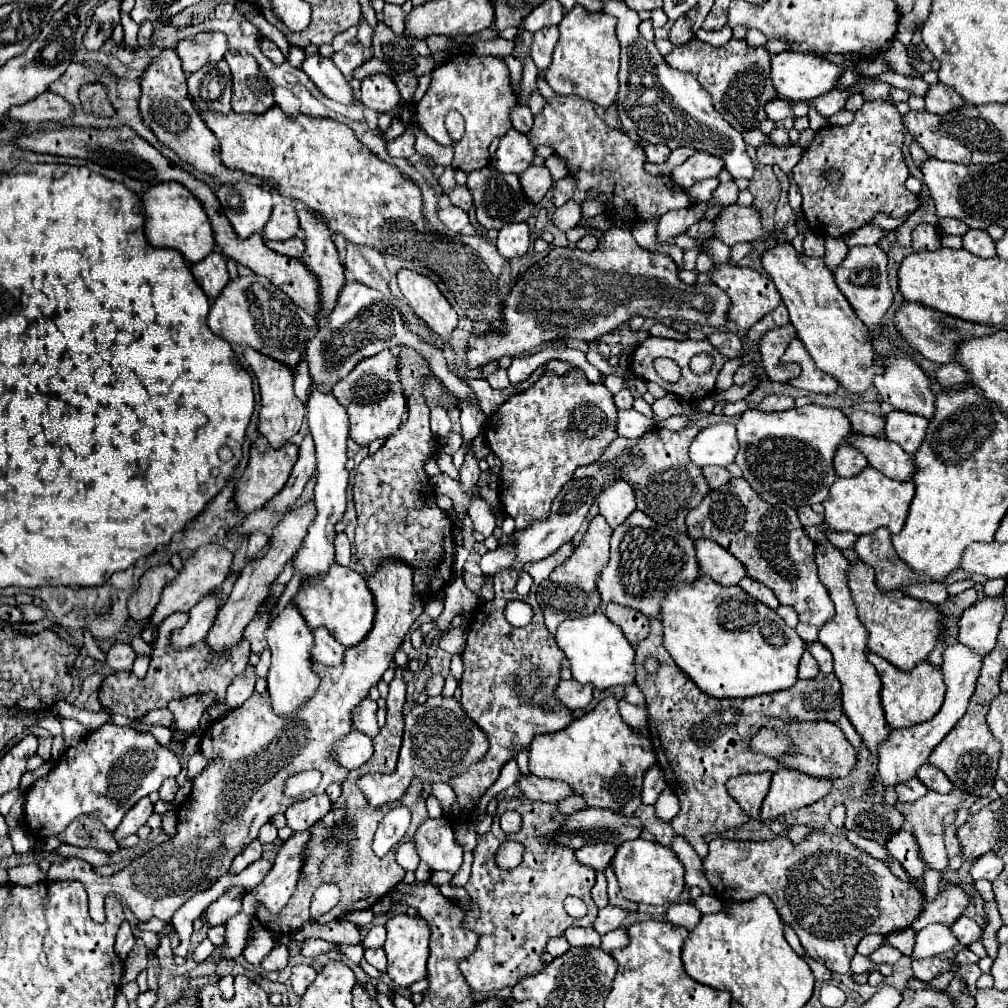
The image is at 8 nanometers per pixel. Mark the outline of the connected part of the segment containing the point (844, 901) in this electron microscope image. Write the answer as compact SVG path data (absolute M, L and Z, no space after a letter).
M809 832L799 844L793 844L787 836L763 842L735 842L717 838L709 844L709 856L703 860L705 876L713 886L721 902L745 902L759 894L767 894L781 916L799 936L807 956L821 962L831 972L849 972L849 962L855 956L859 940L867 934L891 934L913 924L921 912L921 892L891 874L885 862L875 860L871 854L853 846L845 834Z

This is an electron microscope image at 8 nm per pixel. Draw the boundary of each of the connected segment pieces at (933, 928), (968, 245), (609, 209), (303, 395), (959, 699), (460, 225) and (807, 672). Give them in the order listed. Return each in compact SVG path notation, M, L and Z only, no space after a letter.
M931 924L925 930L917 932L917 942L913 948L911 958L929 958L929 956L939 956L941 952L953 950L959 942L955 940L953 932L941 924Z
M969 230L963 236L963 248L981 258L995 256L995 242L991 240L991 236L985 230Z
M571 94L555 96L545 104L539 116L535 116L533 128L527 132L527 138L533 148L549 146L553 154L561 156L567 164L569 176L577 180L573 202L581 204L587 198L595 198L605 208L605 218L615 220L625 208L633 210L629 216L631 222L645 222L651 218L661 218L671 210L691 208L689 194L683 188L673 184L671 176L651 176L645 170L643 150L621 130L609 128L595 112L591 102Z
M305 356L301 360L301 366L297 368L297 376L295 376L295 396L307 404L309 400L309 390L311 390L311 376L309 376L309 370L305 368Z
M955 644L943 652L941 670L943 670L945 684L947 684L947 696L945 696L945 702L943 702L941 710L937 712L937 716L933 716L931 720L927 720L923 724L891 730L891 734L887 736L887 740L879 748L879 766L877 768L879 768L879 778L883 780L885 786L895 786L899 782L913 778L915 772L927 762L933 748L963 718L963 714L967 710L967 702L975 690L975 682L977 682L979 670L981 670L981 660L979 660L979 656L973 656L973 652L969 652L963 644Z
M447 206L447 208L439 208L437 210L439 220L451 230L451 232L461 232L467 224L469 224L469 216L467 212L463 212L457 206Z
M805 650L801 662L799 662L799 678L811 678L813 674L819 674L819 668L817 668L817 660Z

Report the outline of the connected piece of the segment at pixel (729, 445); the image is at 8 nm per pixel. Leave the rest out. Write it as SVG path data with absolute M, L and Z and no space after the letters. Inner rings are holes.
M719 422L703 428L699 436L691 442L689 456L697 466L727 466L735 460L739 442L735 436L735 426L729 422Z

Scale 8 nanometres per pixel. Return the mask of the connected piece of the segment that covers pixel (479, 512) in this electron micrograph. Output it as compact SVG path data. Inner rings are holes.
M475 498L473 504L469 506L467 514L469 514L469 518L473 520L473 528L475 528L477 532L481 532L485 538L489 538L489 536L493 534L493 530L495 530L496 527L495 514L493 514L491 506L489 506L485 500Z

